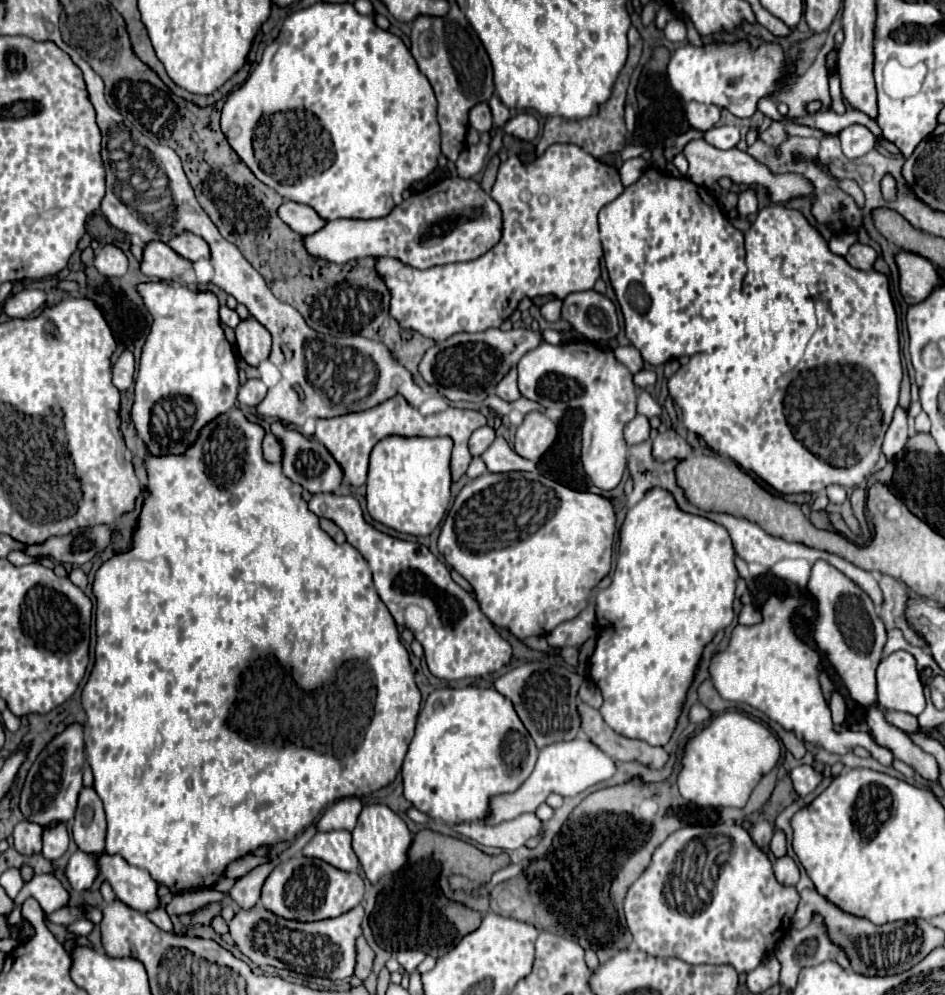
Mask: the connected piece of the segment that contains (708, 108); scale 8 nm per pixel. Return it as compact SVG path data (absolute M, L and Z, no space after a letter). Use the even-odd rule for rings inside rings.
M692 101L686 105L686 117L694 129L708 131L718 123L720 109L716 105L704 105L704 103Z

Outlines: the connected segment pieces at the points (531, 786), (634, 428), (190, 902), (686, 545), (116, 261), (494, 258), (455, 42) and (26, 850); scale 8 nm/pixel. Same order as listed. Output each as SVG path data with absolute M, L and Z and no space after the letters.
M576 737L572 741L562 741L562 743L550 743L550 747L540 749L532 775L526 779L526 783L518 791L490 799L490 815L484 823L498 825L498 823L514 819L522 813L532 813L532 811L536 811L536 807L540 803L546 801L546 797L550 793L558 793L562 797L578 795L592 785L608 781L614 775L614 771L616 771L614 761L602 749L594 747L594 743L590 743L590 739L586 739L586 737Z
M636 415L624 429L624 437L626 437L626 443L628 445L636 445L636 443L642 443L650 437L650 423L648 423L648 417L644 415Z
M207 890L175 897L170 903L166 904L164 908L171 918L174 932L179 933L183 928L183 924L179 919L182 914L194 911L208 903L220 902L224 896L225 893L223 892Z
M662 489L648 491L642 501L628 509L620 527L618 563L612 583L594 595L598 639L590 657L590 679L604 697L600 715L618 735L658 747L664 747L670 741L686 703L688 689L696 677L704 647L736 617L734 591L738 571L734 557L736 551L724 527L706 517L694 517L680 511L672 495Z
M104 245L94 259L94 267L104 277L120 277L128 269L128 259L118 247Z
M556 143L542 157L538 157L528 167L516 155L510 155L508 161L500 165L498 179L492 187L492 199L498 201L504 213L504 233L502 241L492 247L486 255L468 261L468 263L450 263L442 267L432 267L418 271L398 263L398 259L378 259L376 271L382 275L386 287L390 289L390 315L400 321L402 327L414 329L428 339L446 341L450 335L468 331L486 331L500 327L518 307L522 297L544 297L554 295L564 299L576 291L588 291L594 287L600 277L600 231L598 231L598 213L604 205L614 201L624 191L620 175L614 167L594 159L578 145Z
M452 3L450 11L444 17L430 17L430 15L418 15L412 23L410 33L410 51L416 59L420 71L428 77L436 99L438 99L438 123L440 123L440 135L442 135L442 153L456 161L460 151L466 149L466 131L468 131L468 111L488 101L494 93L494 81L492 81L492 65L490 59L460 11L456 3Z
M20 821L14 827L14 849L22 855L34 855L42 849L42 827L30 821Z

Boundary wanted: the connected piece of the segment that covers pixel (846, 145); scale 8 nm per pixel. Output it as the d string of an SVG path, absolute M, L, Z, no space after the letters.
M850 125L850 127L842 129L840 141L842 141L842 151L848 159L862 157L868 151L872 151L876 145L876 137L864 125Z

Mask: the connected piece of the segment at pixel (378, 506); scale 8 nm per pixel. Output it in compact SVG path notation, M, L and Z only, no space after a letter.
M386 437L370 455L366 481L368 513L374 521L400 533L426 537L442 521L450 503L450 453L452 439L436 437Z

